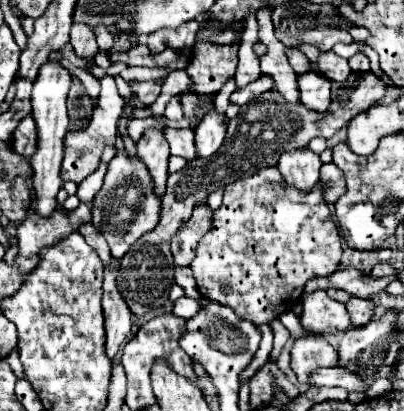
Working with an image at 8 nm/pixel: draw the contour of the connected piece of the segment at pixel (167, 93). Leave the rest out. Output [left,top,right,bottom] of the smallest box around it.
[129,70,193,118]

